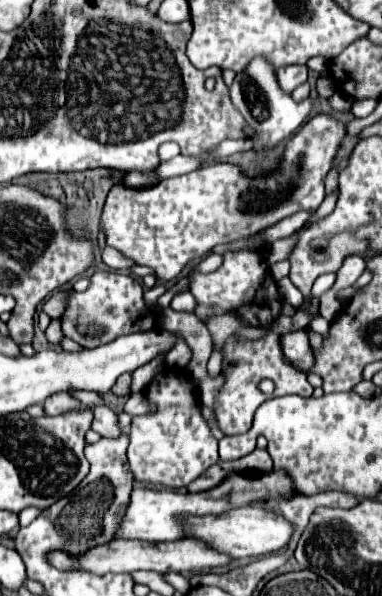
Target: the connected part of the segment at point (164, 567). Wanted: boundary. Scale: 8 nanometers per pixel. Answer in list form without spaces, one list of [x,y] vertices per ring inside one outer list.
[[[182,538],[174,542],[142,542],[142,540],[110,540],[108,544],[94,546],[94,550],[86,550],[86,554],[74,556],[66,554],[64,550],[52,550],[46,554],[46,560],[58,568],[58,570],[86,570],[92,574],[108,574],[108,572],[134,572],[134,570],[154,570],[154,572],[202,572],[212,570],[218,566],[226,566],[230,562],[228,556],[216,552],[214,548],[208,548],[206,544],[194,540],[194,538]]]

